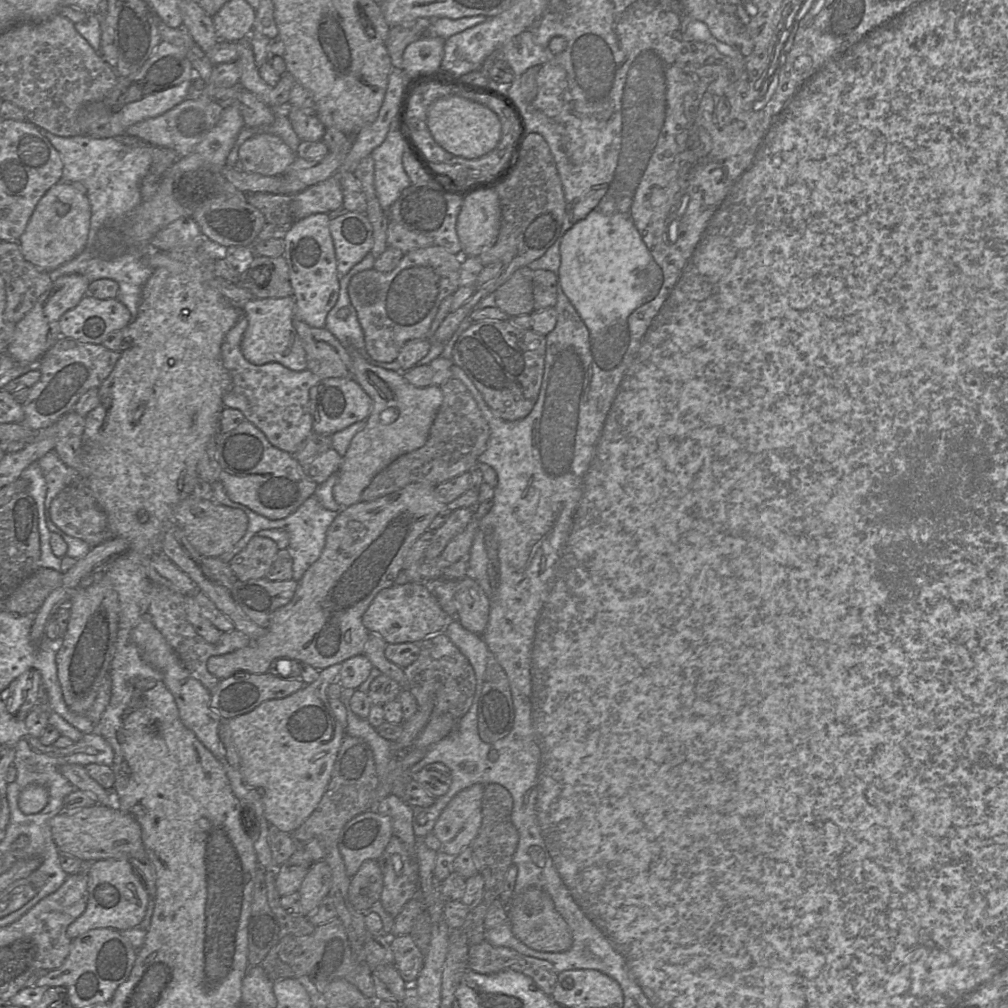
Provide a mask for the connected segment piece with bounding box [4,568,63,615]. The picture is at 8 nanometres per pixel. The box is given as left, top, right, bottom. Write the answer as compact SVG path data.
M37 569L4 600L6 610L14 615L37 614L48 595L61 586L62 579L61 572Z

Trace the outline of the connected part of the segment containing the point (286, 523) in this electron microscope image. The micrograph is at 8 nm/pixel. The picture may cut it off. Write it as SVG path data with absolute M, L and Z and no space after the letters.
M220 481L214 482L212 484L212 489L214 502L228 507L238 508L244 511L248 517L248 527L245 535L237 542L230 552L217 558L221 558L229 564L230 560L239 553L247 545L250 539L256 536L259 531L268 529L284 529L289 533L290 537L289 545L286 549L293 559L292 579L297 582L302 578L306 570L320 557L325 546L327 530L339 513L338 511L326 509L322 506L315 495L311 495L289 516L279 520L272 520L254 512L245 505L232 501L228 497L225 488Z

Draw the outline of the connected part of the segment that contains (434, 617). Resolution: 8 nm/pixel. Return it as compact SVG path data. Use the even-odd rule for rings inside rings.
M394 583L380 591L362 616L363 625L370 633L382 637L387 644L413 642L444 632L453 618L443 611L436 597L423 583Z

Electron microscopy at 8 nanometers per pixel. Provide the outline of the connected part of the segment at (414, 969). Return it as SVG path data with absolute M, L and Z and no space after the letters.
M412 935L390 937L395 966L408 984L415 984L424 964L424 954Z

